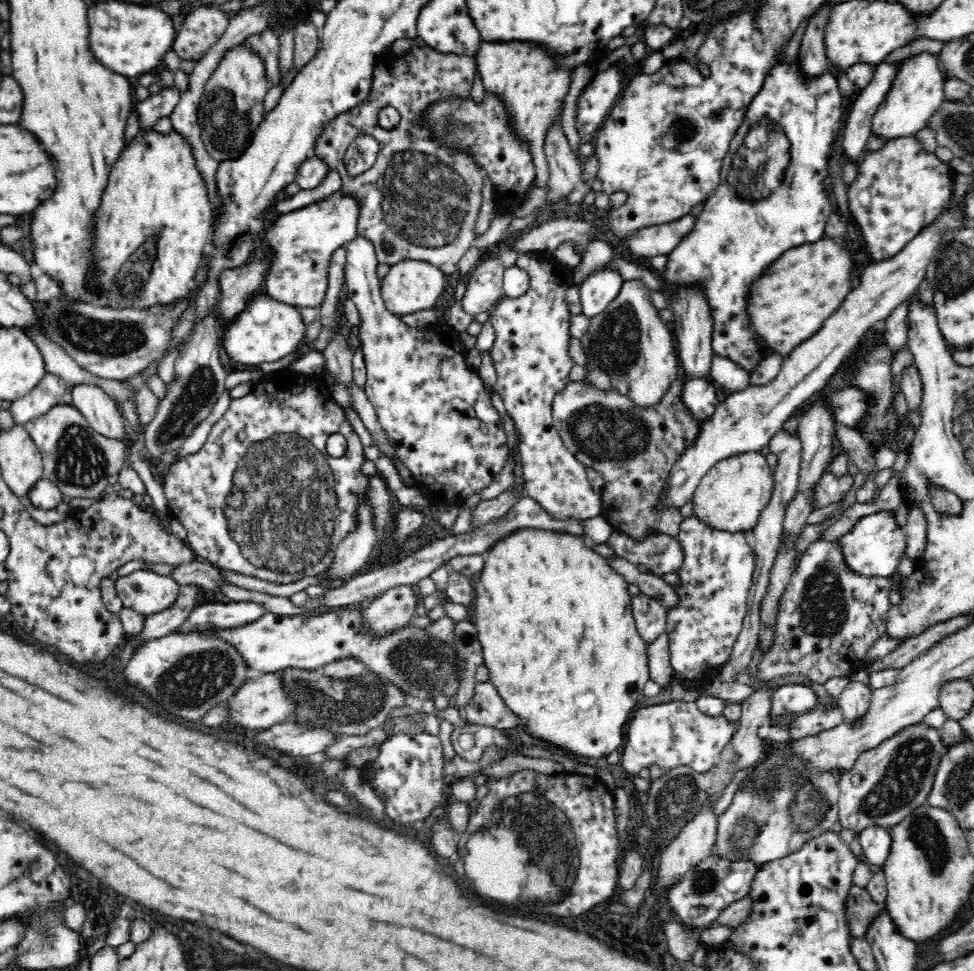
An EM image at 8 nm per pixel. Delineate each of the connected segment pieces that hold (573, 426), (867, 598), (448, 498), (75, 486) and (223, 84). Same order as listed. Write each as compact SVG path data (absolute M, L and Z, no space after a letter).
M682 378L676 379L660 404L649 409L634 407L630 397L618 391L600 391L572 381L554 395L552 418L564 446L585 468L596 470L605 481L602 512L614 530L636 540L651 534L679 534L682 516L680 510L657 510L657 503L667 484L671 469L682 452L694 442L701 426L686 413L680 399Z
M818 538L801 554L788 588L783 592L780 612L775 624L775 643L758 664L758 680L762 684L772 680L784 680L786 674L803 674L809 682L824 684L832 676L848 677L861 667L865 652L887 632L890 614L890 593L896 588L893 578L862 576L854 572L846 562L842 551L842 538L828 541Z
M357 236L352 242L344 246L347 254L347 264L345 268L345 286L347 298L352 300L360 313L360 326L357 328L357 338L359 340L360 350L364 354L364 362L367 370L367 379L365 383L365 393L368 395L370 402L373 403L377 419L384 428L385 434L391 440L395 448L395 454L398 460L408 468L412 477L416 481L416 486L423 490L431 502L435 504L445 505L462 505L465 500L471 495L480 495L494 480L496 476L500 476L500 472L504 466L508 464L507 460L512 456L512 449L509 448L508 437L502 424L502 417L499 415L496 408L492 405L490 399L490 391L485 387L485 384L480 378L477 369L472 368L466 363L466 350L460 344L459 334L448 325L448 322L434 322L430 326L424 328L414 328L408 326L399 316L392 314L386 308L384 299L381 293L382 279L377 275L379 268L379 260L377 259L374 245L370 241Z
M72 404L53 406L46 414L29 420L24 428L43 456L43 477L71 499L99 499L109 485L108 476L119 474L127 466L126 444L96 432Z
M247 40L229 49L219 66L204 82L197 118L206 150L218 162L236 160L248 148L264 122L264 96L272 88L266 76L266 63Z

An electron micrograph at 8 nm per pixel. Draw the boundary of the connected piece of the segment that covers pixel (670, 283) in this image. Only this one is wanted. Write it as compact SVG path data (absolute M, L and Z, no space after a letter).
M779 60L770 70L770 73L766 75L764 84L760 89L760 92L752 99L746 114L744 114L744 122L737 131L737 134L730 142L730 148L722 160L723 168L720 171L720 184L718 188L713 192L711 197L708 197L705 201L704 210L696 217L696 224L681 241L676 245L676 248L670 254L666 254L666 265L662 269L661 278L662 283L671 291L676 292L680 289L700 289L708 307L710 307L710 315L712 315L712 350L714 354L728 358L738 365L742 366L744 370L750 373L760 364L762 357L762 349L760 349L760 340L754 330L751 318L749 318L748 312L748 288L750 284L762 276L762 272L765 272L778 260L784 252L791 248L798 247L804 243L811 243L817 241L824 236L825 226L827 225L827 218L830 216L830 211L835 208L835 203L832 199L828 199L828 195L824 191L824 184L822 180L828 175L828 158L830 158L830 150L832 150L832 142L840 136L844 126L845 115L847 113L848 103L845 101L836 78L833 75L824 73L823 75L814 77L809 81L804 81L800 77L799 64L797 62L783 62Z

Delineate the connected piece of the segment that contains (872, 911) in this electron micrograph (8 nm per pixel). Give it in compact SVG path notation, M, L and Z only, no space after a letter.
M853 885L848 892L846 904L844 904L844 915L846 915L851 936L863 938L872 918L883 907L872 900L870 893L865 888Z

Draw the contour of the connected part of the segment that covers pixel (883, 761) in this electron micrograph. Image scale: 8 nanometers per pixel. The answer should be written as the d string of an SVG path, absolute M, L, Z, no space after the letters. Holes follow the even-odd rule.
M924 722L903 728L877 748L860 754L854 768L838 772L837 807L843 828L857 833L870 826L889 829L915 808L928 804L940 759L947 751L939 732ZM856 774L862 782L856 782Z

